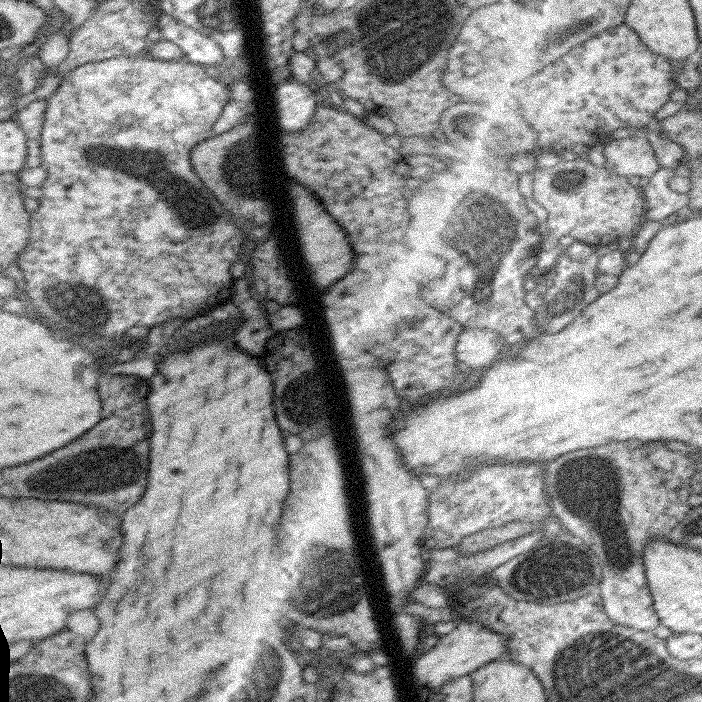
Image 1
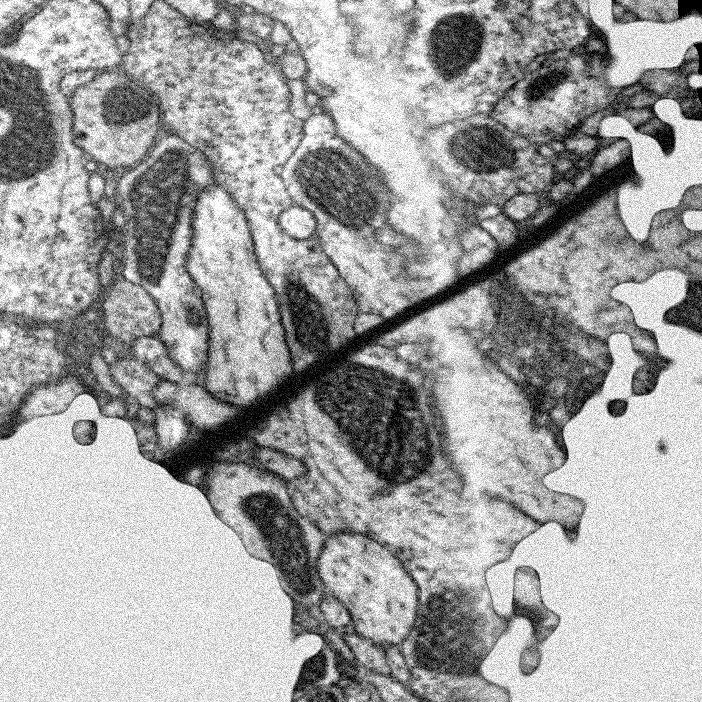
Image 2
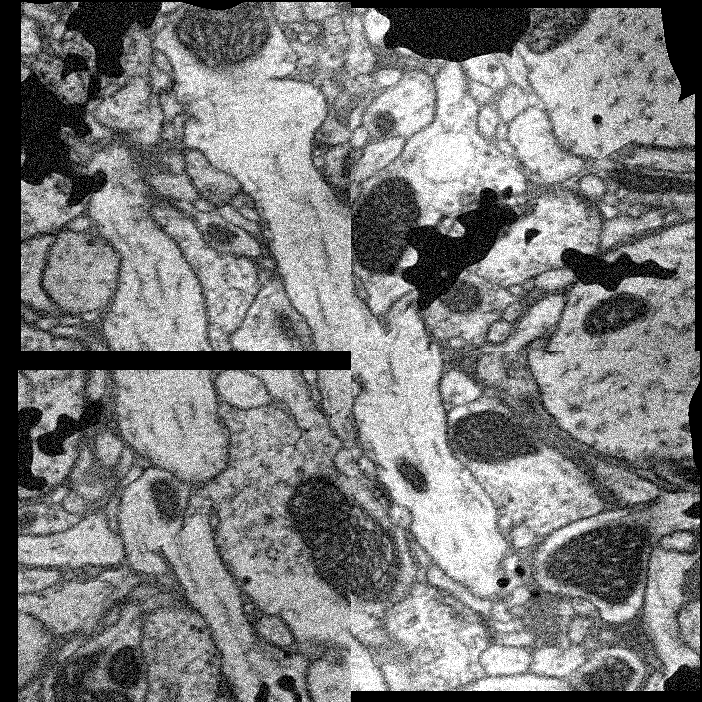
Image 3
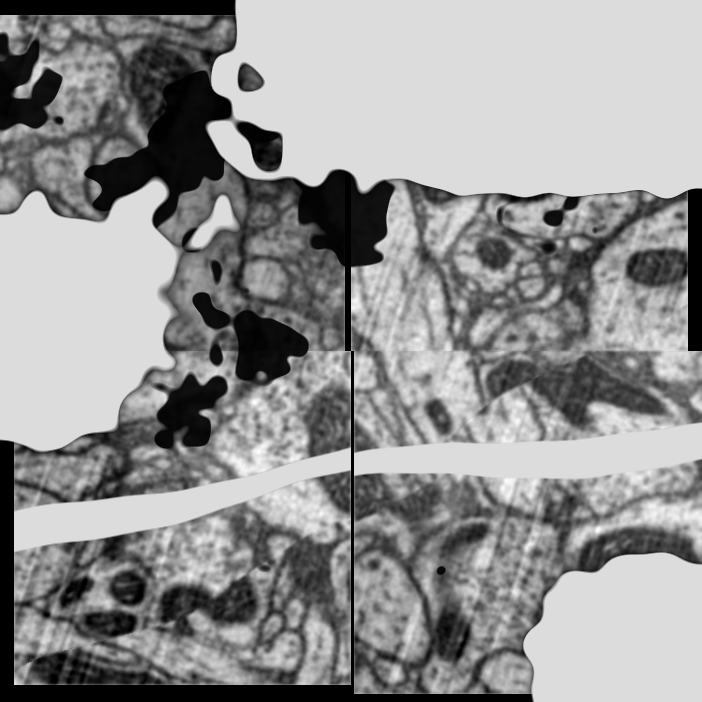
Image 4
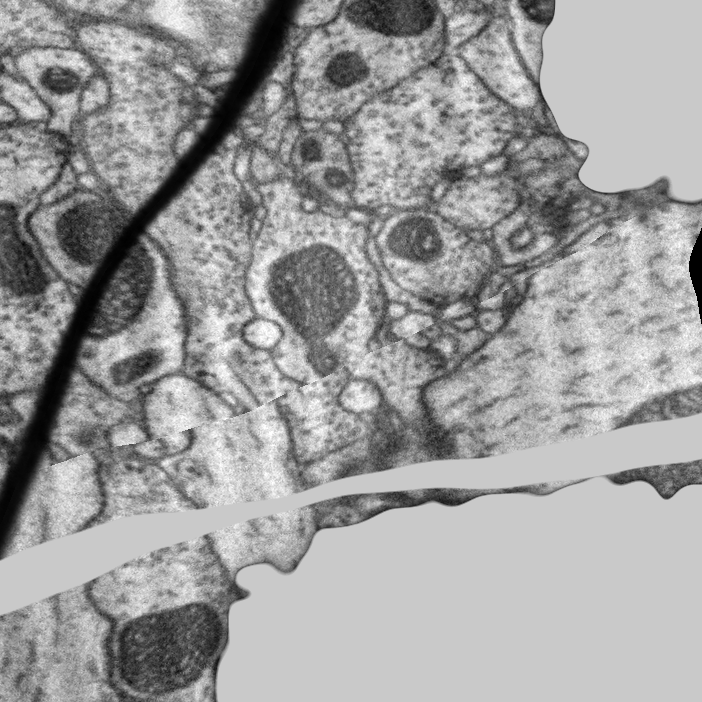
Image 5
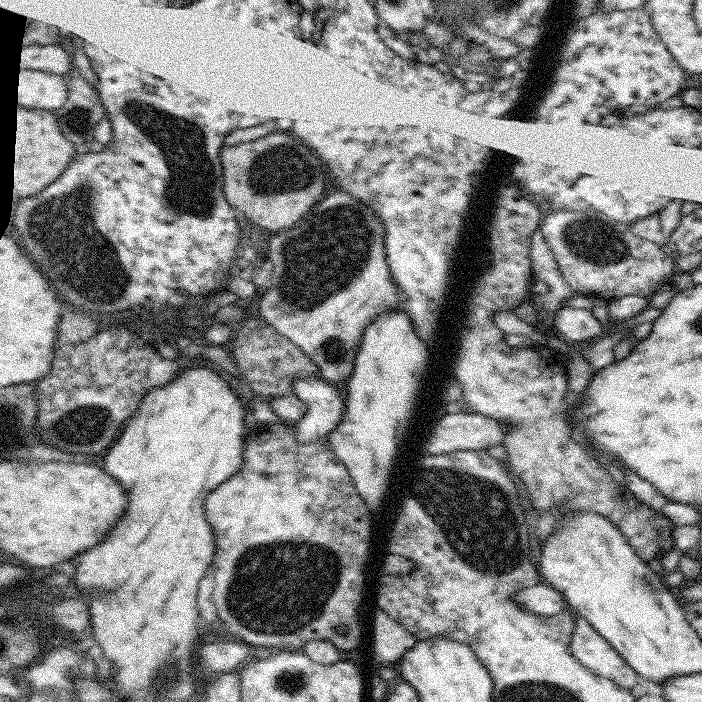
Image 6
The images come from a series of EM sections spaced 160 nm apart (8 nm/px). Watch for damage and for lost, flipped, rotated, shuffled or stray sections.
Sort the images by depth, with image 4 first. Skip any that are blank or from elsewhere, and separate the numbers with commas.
4, 3, 2, 6, 5, 1

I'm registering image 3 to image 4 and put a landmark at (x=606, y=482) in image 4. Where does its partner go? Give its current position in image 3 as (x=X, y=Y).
(x=537, y=510)

